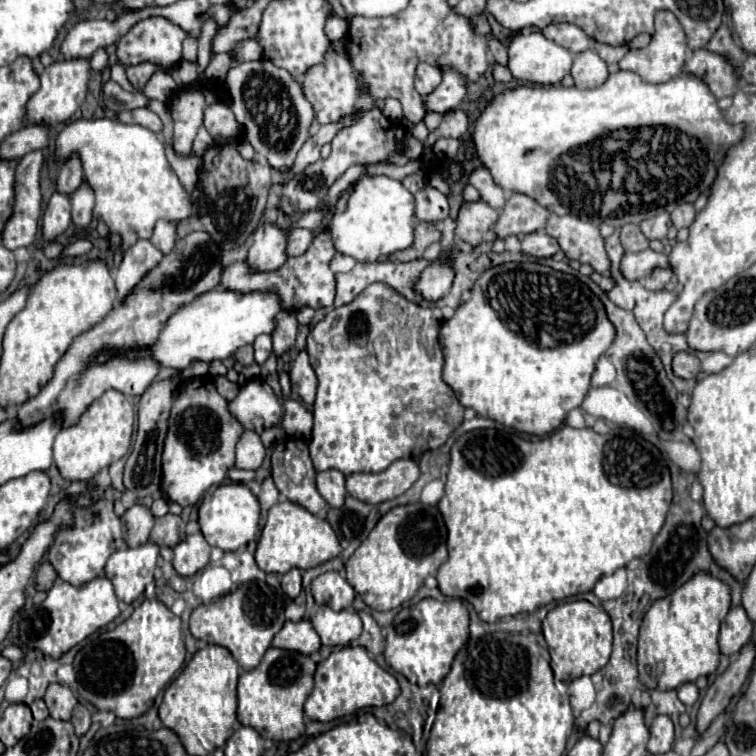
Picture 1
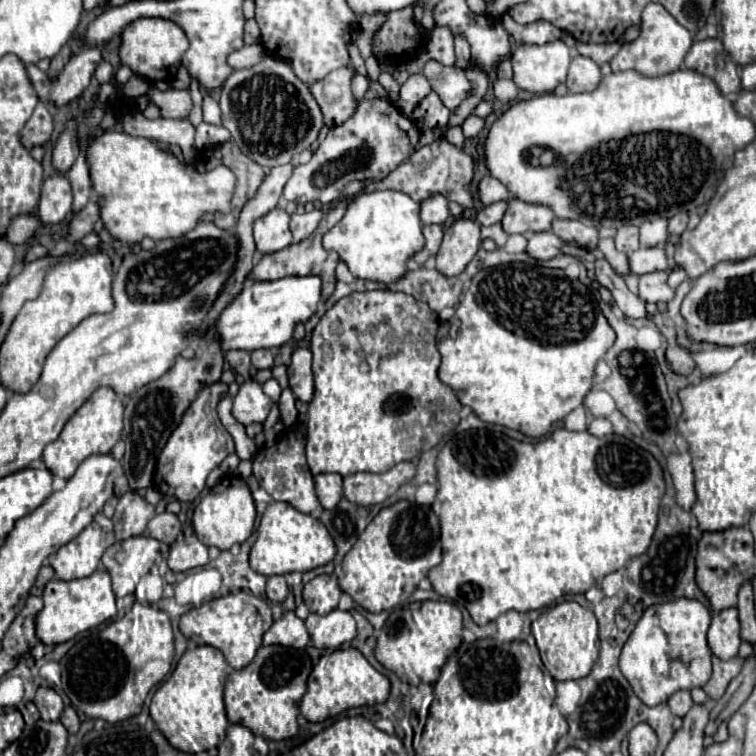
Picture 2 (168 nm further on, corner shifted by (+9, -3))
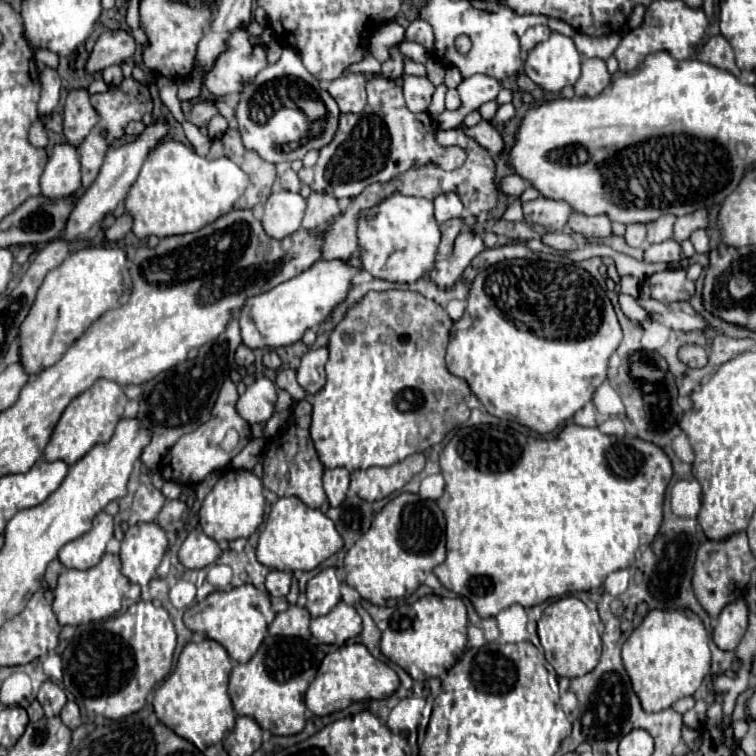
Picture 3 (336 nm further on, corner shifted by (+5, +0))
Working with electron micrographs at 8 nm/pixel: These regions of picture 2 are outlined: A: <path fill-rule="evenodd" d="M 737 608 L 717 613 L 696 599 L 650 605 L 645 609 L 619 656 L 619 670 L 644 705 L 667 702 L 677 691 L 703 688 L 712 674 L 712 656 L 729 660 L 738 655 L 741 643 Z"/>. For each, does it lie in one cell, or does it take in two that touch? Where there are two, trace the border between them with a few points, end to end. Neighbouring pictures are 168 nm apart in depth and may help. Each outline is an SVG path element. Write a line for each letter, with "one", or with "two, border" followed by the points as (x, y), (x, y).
A: two, border (712, 612), (706, 632), (708, 648), (712, 655)

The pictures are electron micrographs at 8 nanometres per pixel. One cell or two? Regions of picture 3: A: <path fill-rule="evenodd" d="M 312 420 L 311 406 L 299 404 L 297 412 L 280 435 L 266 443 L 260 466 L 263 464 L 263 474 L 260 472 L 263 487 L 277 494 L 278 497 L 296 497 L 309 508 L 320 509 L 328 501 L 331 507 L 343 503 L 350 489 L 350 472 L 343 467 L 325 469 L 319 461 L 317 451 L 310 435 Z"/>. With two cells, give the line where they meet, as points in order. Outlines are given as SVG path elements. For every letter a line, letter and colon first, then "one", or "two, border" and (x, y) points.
A: two, border (325, 469), (321, 476), (321, 482), (327, 500)

